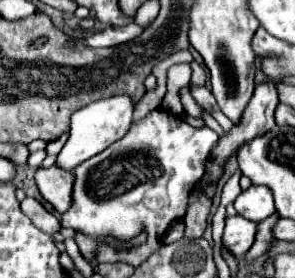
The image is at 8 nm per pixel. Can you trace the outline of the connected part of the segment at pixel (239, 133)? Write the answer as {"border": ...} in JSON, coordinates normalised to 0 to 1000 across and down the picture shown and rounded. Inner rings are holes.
{"border":[[[925,291],[878,299],[864,313],[864,335],[817,421],[817,442],[790,457],[763,493],[742,500],[729,536],[715,543],[715,572],[695,586],[708,637],[742,644],[756,622],[756,594],[783,550],[797,550],[797,529],[824,522],[824,507],[844,507],[851,493],[905,478],[932,450],[932,392],[946,378],[946,335],[939,306]]]}

